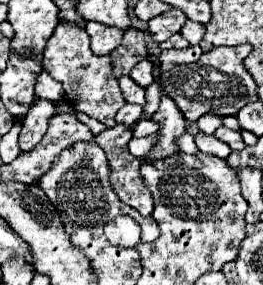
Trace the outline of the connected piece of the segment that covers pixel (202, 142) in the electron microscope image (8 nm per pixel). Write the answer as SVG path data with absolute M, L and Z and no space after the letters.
M205 133L195 135L195 145L201 153L211 153L211 155L217 155L221 159L227 159L231 153L229 145L223 145L223 141L215 139L213 135L205 135Z

